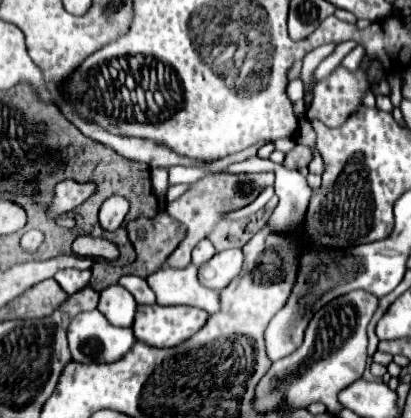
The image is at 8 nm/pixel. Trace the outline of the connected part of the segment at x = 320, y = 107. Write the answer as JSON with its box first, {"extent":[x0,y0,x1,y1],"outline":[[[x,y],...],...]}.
{"extent":[306,66,370,128],"outline":[[[344,66],[336,68],[330,76],[322,78],[316,84],[316,88],[314,88],[314,100],[312,100],[312,104],[306,112],[307,118],[310,121],[318,118],[326,126],[338,128],[338,126],[342,126],[342,122],[346,122],[346,118],[350,114],[354,114],[354,110],[358,110],[358,106],[362,106],[362,98],[364,98],[364,94],[366,94],[368,88],[370,88],[368,72],[362,66],[356,72],[350,72]]]}

